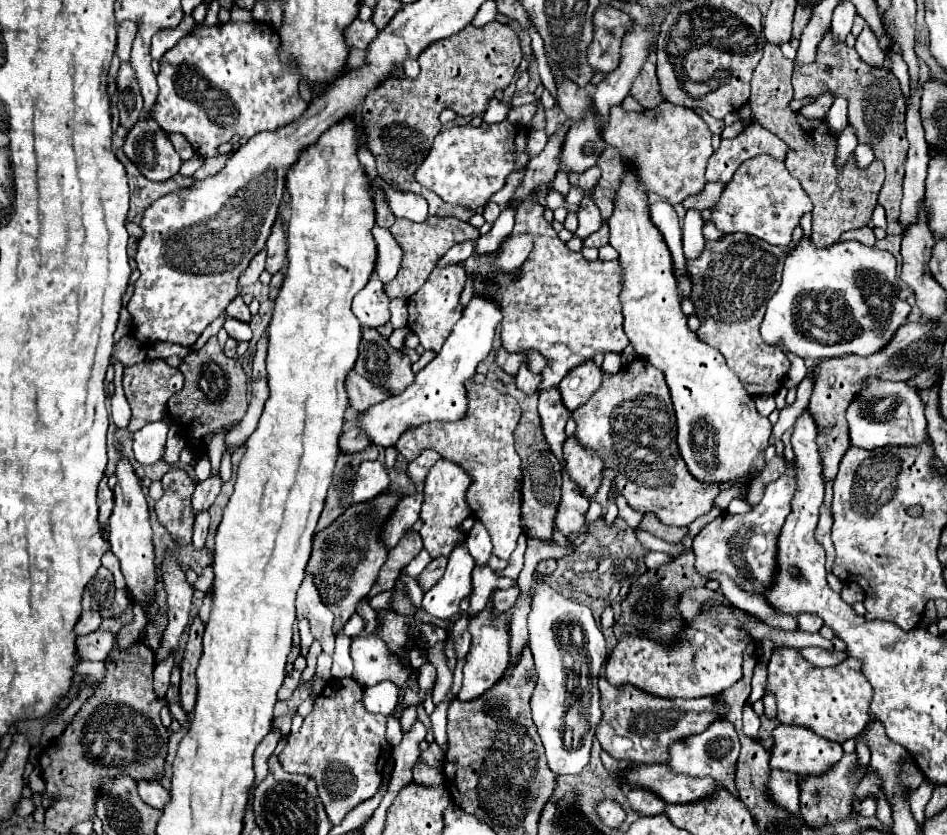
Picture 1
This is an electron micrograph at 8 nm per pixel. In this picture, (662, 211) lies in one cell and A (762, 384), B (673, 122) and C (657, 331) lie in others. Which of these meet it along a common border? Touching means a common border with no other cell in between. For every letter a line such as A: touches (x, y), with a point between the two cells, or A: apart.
A: touches (689, 278)
B: touches (662, 201)
C: touches (669, 251)

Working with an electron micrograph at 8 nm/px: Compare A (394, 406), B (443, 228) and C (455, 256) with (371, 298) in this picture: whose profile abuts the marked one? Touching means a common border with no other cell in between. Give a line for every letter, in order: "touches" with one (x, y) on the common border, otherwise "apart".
A: apart
B: touches (385, 292)
C: apart

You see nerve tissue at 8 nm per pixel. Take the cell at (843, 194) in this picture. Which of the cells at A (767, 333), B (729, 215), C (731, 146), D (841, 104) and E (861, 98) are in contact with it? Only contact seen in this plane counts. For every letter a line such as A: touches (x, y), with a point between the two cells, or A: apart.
A: touches (821, 246)
B: touches (800, 185)
C: touches (773, 135)
D: touches (828, 127)
E: touches (884, 179)

